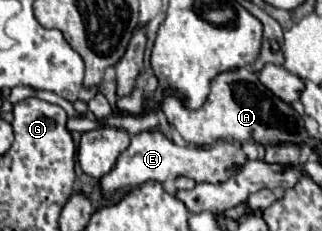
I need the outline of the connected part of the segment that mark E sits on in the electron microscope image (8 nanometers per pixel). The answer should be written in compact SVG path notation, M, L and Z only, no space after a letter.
M145 130L131 136L129 148L117 158L115 168L101 178L103 196L111 196L119 188L139 186L149 180L165 182L167 178L187 176L195 182L225 182L229 174L237 172L237 166L247 162L247 156L241 146L231 140L217 140L213 146L177 146L159 130Z

